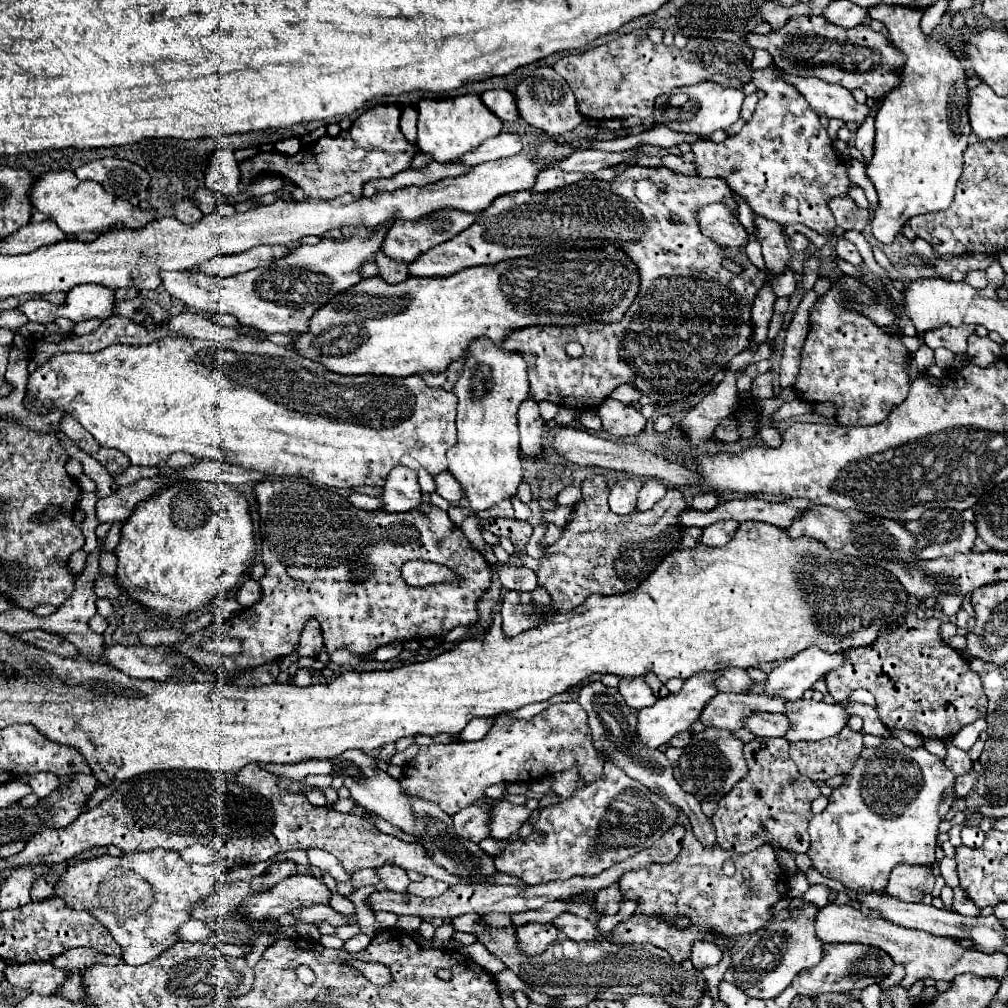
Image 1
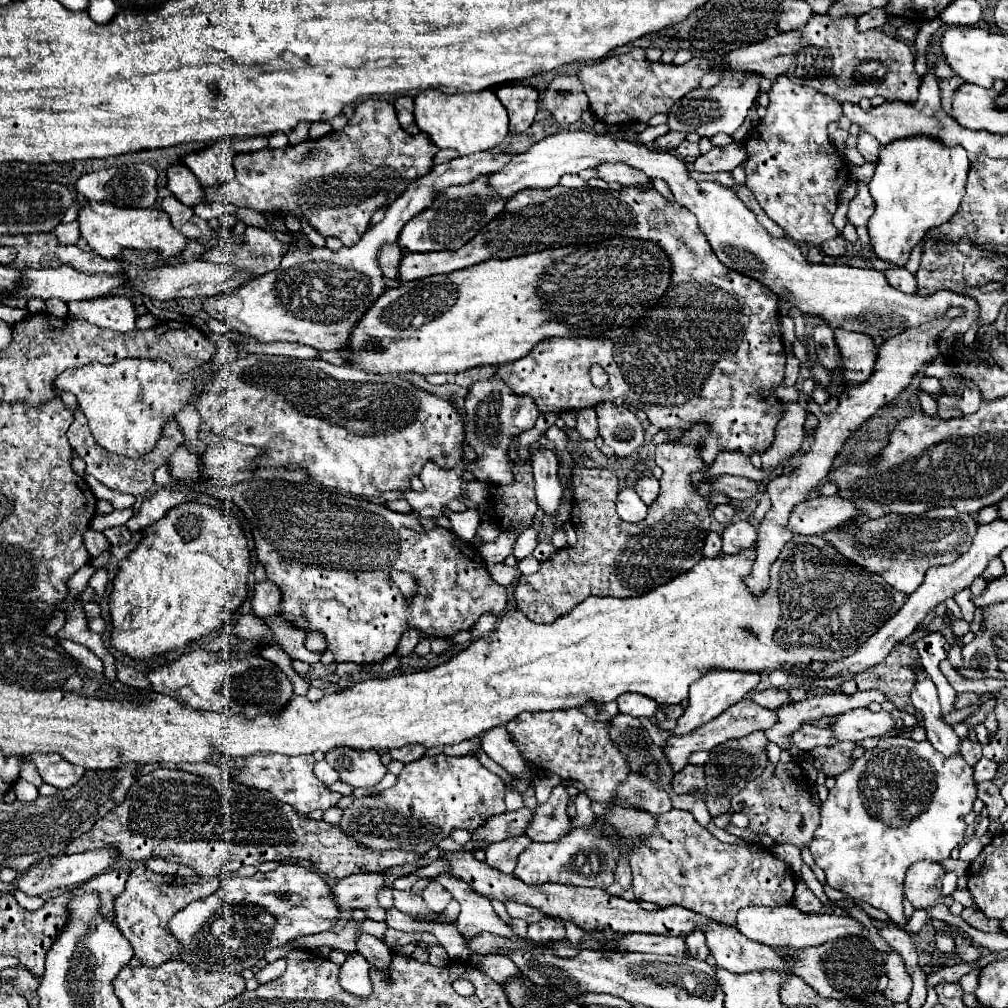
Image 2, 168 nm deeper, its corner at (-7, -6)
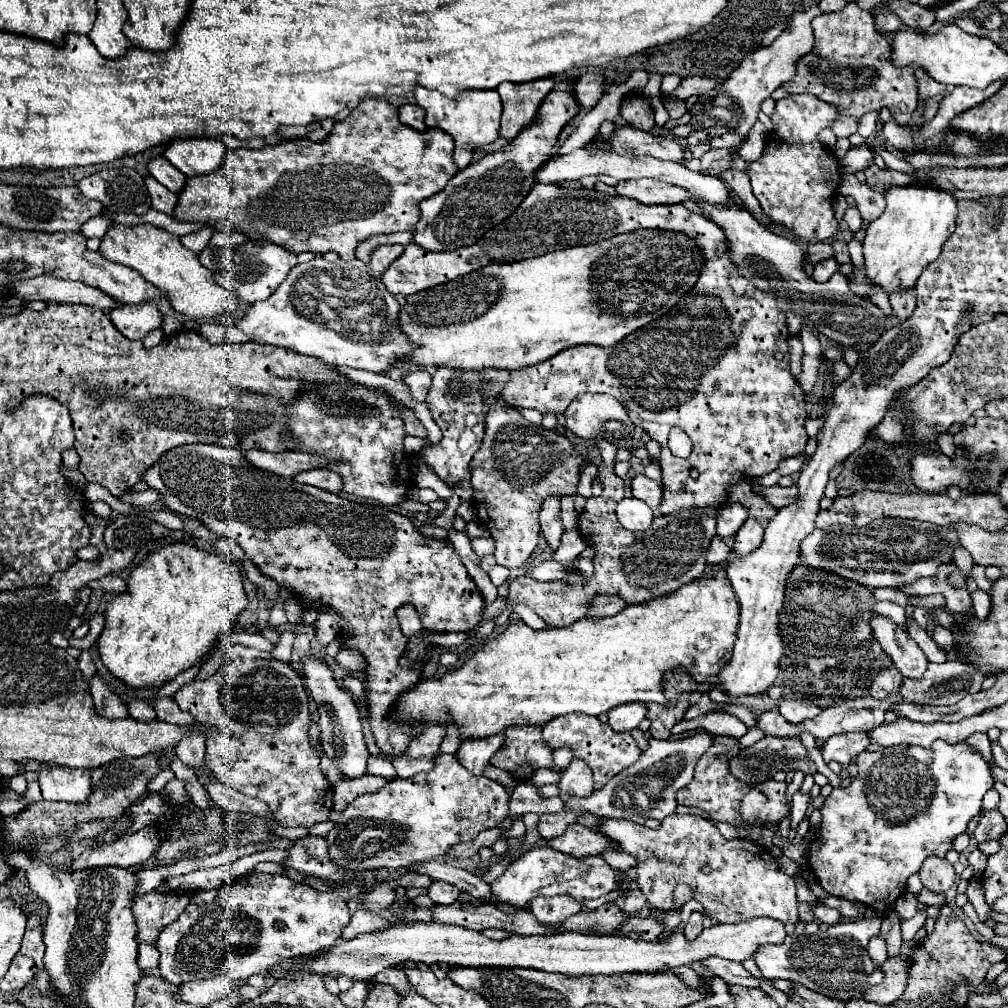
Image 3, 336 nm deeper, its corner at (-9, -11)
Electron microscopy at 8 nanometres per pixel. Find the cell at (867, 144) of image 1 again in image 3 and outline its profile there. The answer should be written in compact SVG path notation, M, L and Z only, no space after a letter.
M864 144L864 146L852 146L846 156L840 160L840 170L842 172L860 172L866 170L868 166L874 164L872 160L872 150Z

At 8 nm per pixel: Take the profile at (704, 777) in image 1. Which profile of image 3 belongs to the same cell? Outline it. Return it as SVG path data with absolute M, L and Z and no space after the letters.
M764 736L754 746L740 750L740 754L730 764L730 772L736 778L740 778L742 782L752 782L752 784L772 780L776 772L796 772L796 770L800 770L804 774L816 772L816 764L810 760L810 756L808 756L808 752L798 736L786 736L786 738Z

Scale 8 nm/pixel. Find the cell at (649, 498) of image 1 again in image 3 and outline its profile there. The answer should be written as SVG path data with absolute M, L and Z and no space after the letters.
M638 474L632 480L632 496L638 500L644 500L652 510L656 510L662 502L662 486L654 480L650 480L644 474Z

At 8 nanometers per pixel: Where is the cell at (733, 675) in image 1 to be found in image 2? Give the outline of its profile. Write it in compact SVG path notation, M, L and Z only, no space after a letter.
M764 689L764 691L752 691L752 693L750 693L750 701L758 703L760 707L766 707L766 709L776 709L776 707L782 707L782 705L790 703L788 693L786 693L784 689Z

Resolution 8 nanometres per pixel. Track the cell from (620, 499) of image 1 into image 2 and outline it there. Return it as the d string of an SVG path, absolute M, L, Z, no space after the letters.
M624 487L618 493L618 501L616 501L616 511L622 517L622 521L628 523L638 523L646 517L646 503L638 497L634 487Z

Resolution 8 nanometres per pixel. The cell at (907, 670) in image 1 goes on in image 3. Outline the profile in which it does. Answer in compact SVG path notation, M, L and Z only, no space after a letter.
M890 666L890 668L882 670L882 672L874 678L874 682L872 682L872 686L870 686L870 694L876 696L876 698L884 698L884 696L896 692L896 690L900 688L900 684L902 684L900 672L898 672L894 666Z

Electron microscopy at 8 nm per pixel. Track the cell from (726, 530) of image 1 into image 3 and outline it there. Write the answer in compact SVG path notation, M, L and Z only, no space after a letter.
M748 518L734 536L734 556L742 558L752 554L764 540L764 526L756 518Z

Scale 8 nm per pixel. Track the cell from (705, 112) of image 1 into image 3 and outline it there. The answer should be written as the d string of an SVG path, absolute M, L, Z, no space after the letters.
M816 5L806 12L794 14L790 18L788 28L770 46L760 46L758 50L748 54L742 60L742 64L730 74L728 80L712 88L712 92L698 96L698 100L690 108L690 122L698 130L706 130L710 136L722 136L726 132L736 132L740 136L746 136L754 126L754 122L758 120L762 100L770 98L770 94L778 86L792 80L796 72L796 62L800 60L800 56L808 54L814 48L814 32L812 32L810 20L822 13Z

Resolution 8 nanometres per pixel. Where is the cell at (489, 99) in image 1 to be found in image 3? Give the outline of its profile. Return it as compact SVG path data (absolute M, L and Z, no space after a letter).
M552 76L528 84L512 84L512 82L500 84L500 88L496 88L504 104L500 138L512 140L514 136L518 136L518 132L536 118L538 106L552 88L554 88Z

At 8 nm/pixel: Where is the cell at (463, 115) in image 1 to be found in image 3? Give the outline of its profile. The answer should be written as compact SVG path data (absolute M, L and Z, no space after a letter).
M416 88L414 92L416 104L426 110L426 126L428 128L440 128L446 134L454 138L454 142L460 144L472 144L472 146L486 146L492 144L498 138L500 128L500 116L502 116L502 102L496 90L492 92L466 92L464 96L456 96L456 100L448 100L446 96L440 96L440 92L428 92L426 88Z

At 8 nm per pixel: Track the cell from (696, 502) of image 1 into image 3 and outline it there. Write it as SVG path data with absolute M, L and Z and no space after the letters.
M732 502L732 504L726 504L724 508L720 508L718 510L720 514L718 514L718 524L716 524L716 528L718 528L718 536L720 538L732 538L736 532L738 532L738 528L746 522L746 518L748 518L748 510L742 506L742 504L736 504L736 502Z

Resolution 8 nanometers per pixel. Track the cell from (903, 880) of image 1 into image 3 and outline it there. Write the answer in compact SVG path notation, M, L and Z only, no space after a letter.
M930 856L928 860L924 860L918 874L922 884L932 892L946 892L956 882L954 866L946 858L938 856Z

